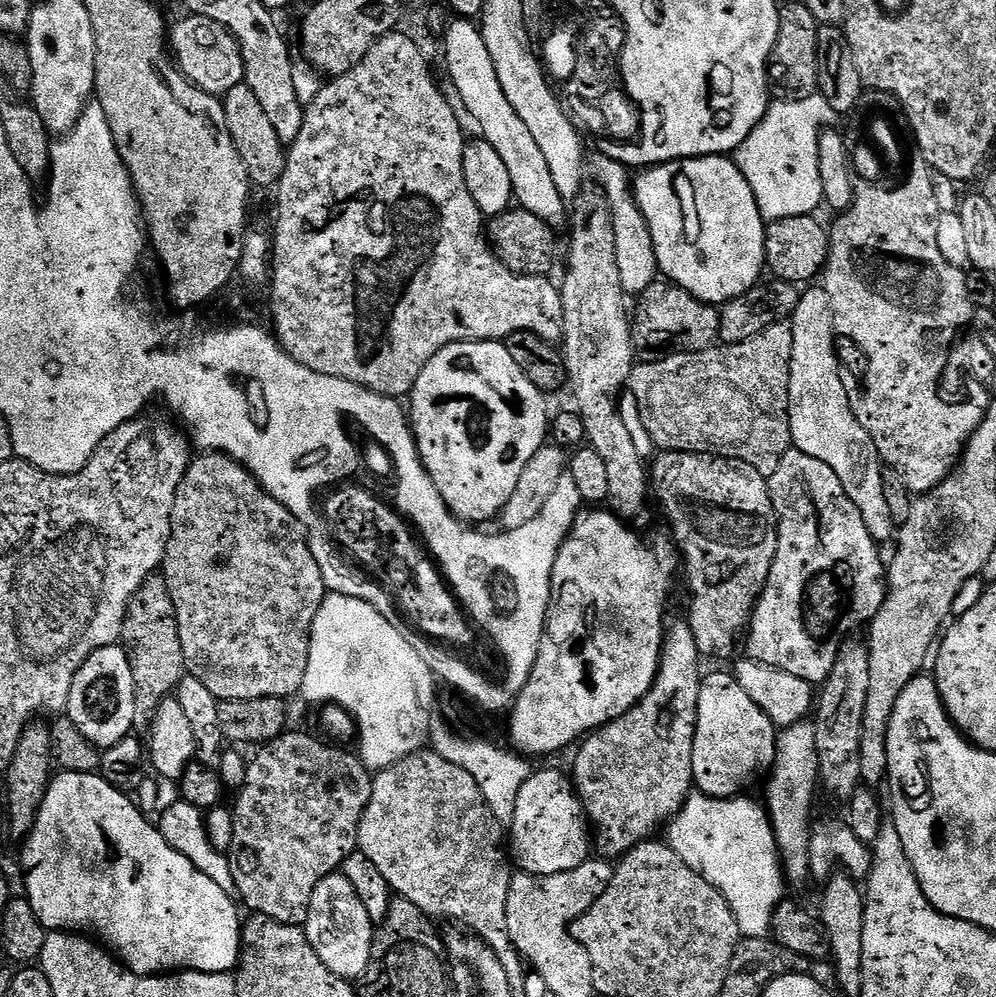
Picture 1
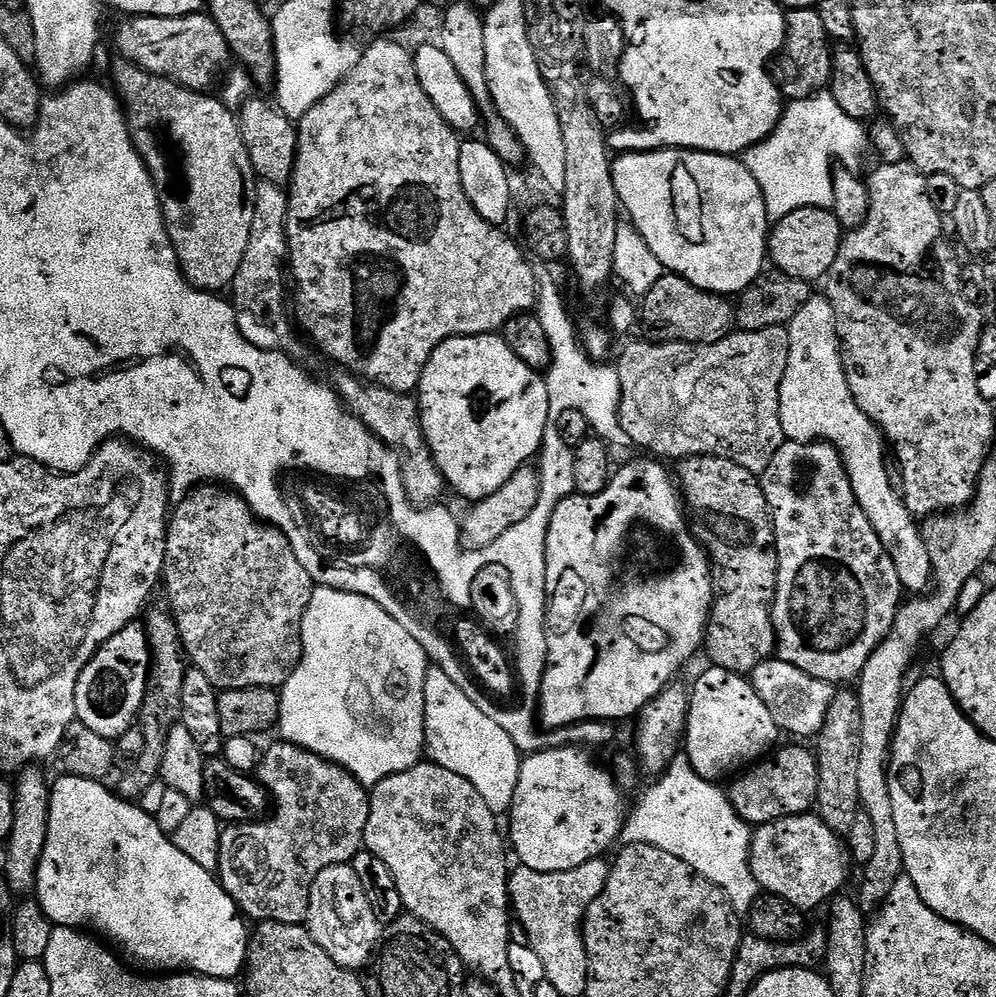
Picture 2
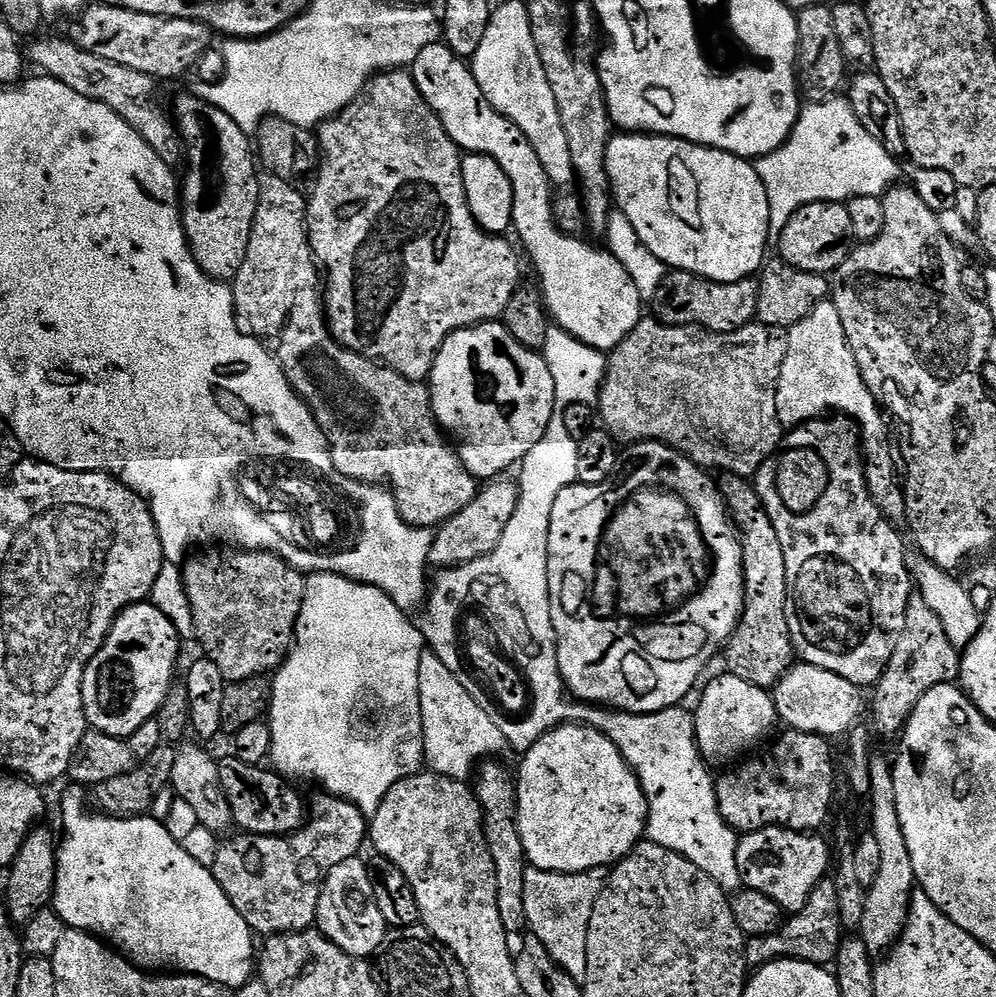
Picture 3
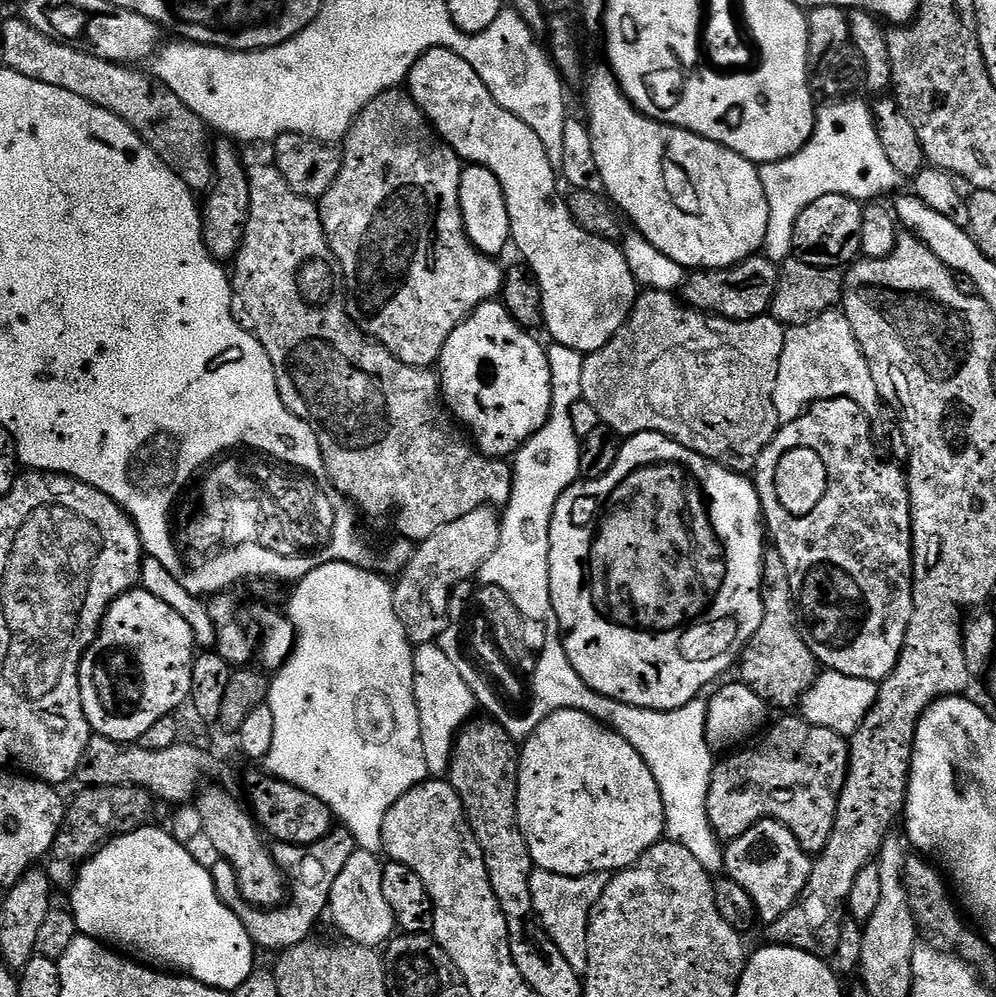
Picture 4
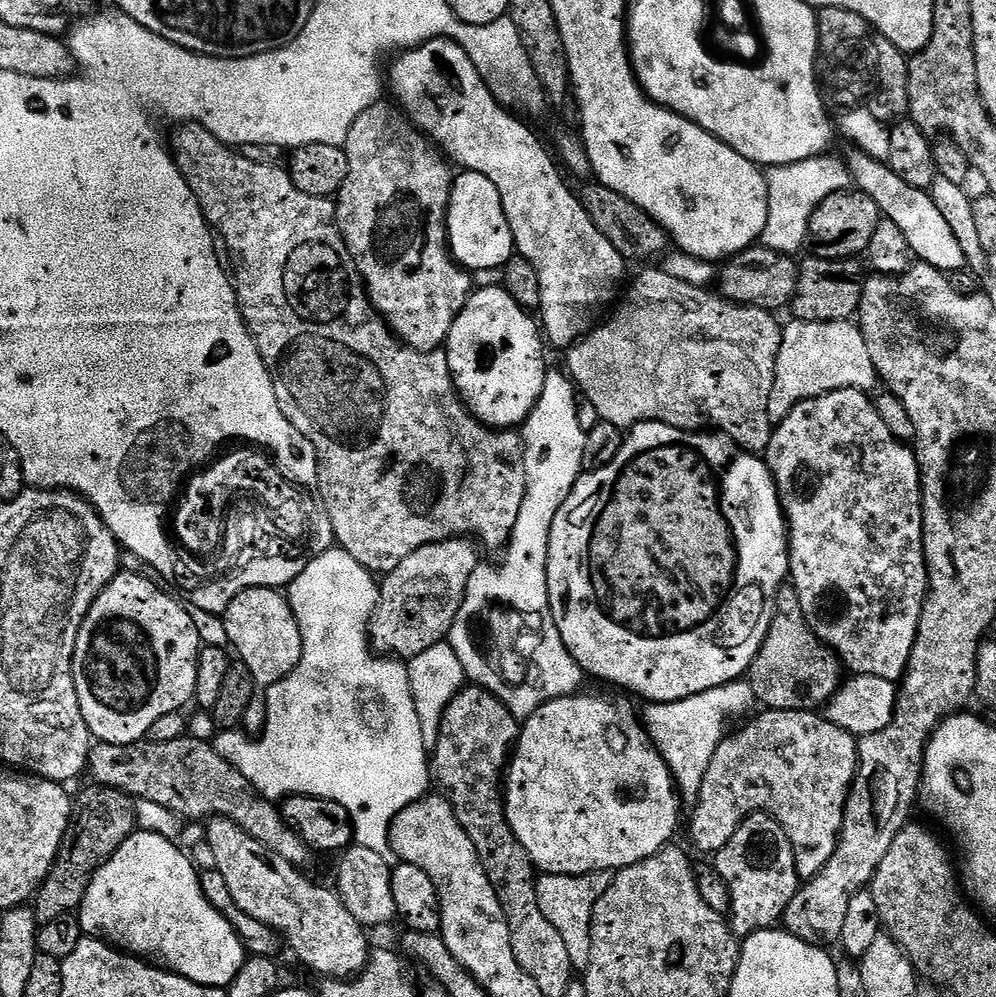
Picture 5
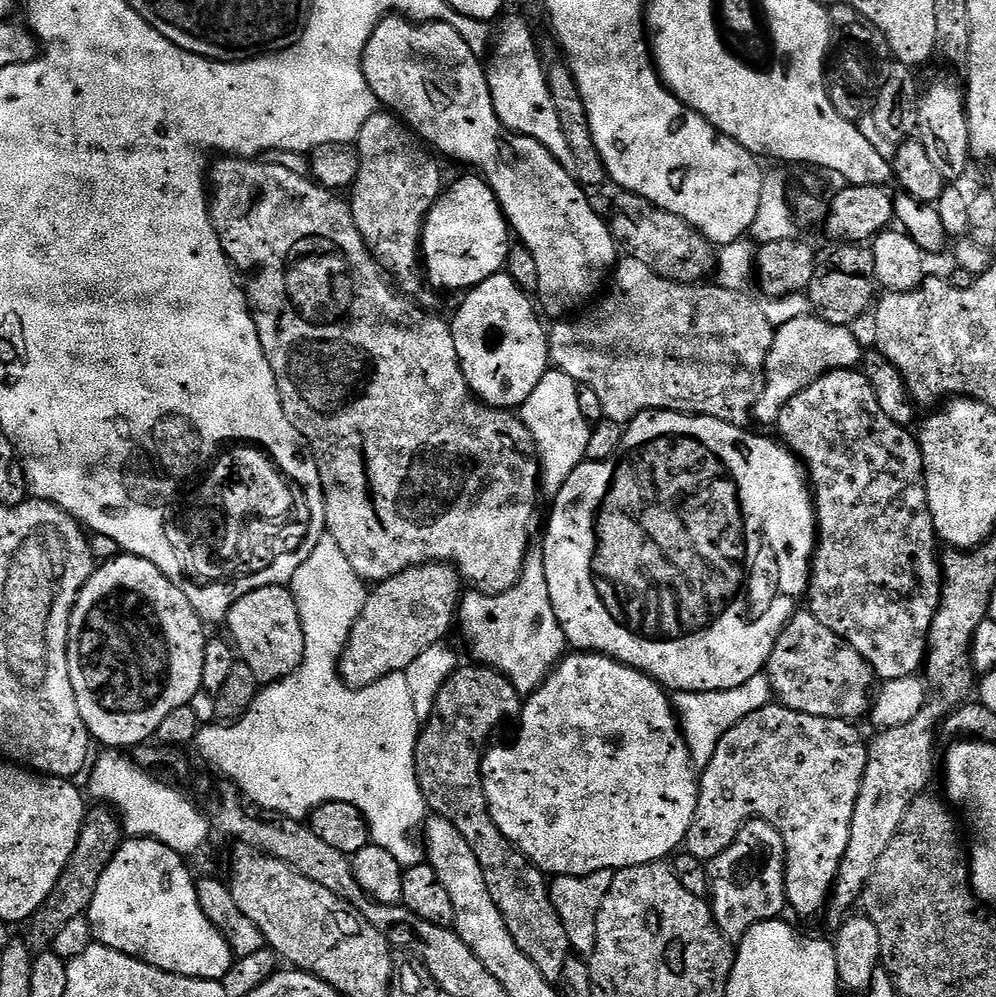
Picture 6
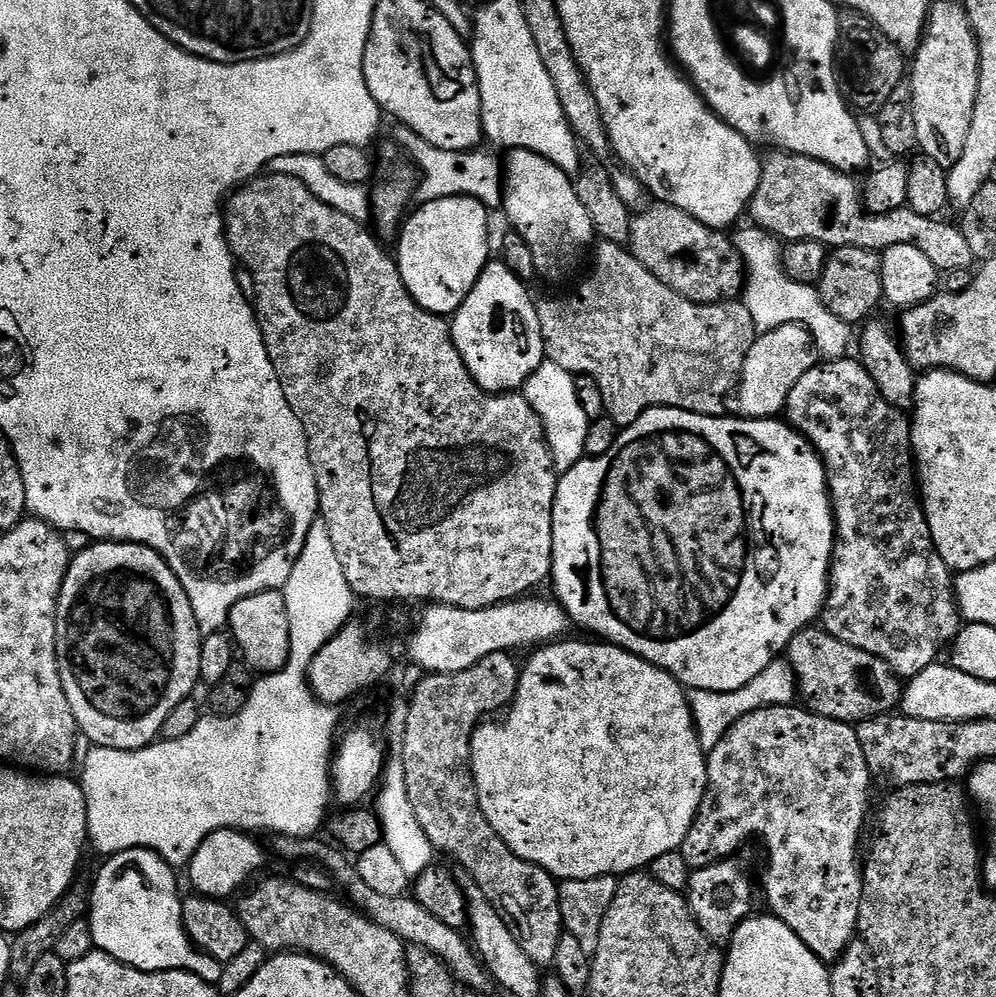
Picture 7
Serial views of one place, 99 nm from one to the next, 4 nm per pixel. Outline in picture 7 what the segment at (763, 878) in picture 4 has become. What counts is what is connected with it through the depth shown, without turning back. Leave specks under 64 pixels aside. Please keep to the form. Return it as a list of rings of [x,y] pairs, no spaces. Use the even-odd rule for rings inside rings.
[[[735,859],[721,860],[719,864],[711,864],[705,868],[693,871],[688,883],[686,899],[688,909],[698,922],[702,934],[710,938],[710,942],[717,946],[728,946],[732,943],[732,936],[736,933],[742,921],[753,915],[758,900],[758,884],[748,877],[748,872]]]

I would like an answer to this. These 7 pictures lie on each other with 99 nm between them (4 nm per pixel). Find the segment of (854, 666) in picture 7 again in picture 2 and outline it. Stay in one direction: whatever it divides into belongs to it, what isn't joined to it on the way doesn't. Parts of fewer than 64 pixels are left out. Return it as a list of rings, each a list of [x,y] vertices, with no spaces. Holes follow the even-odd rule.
[[[685,456],[677,468],[680,469],[675,469],[674,476],[682,489],[682,500],[690,517],[692,535],[700,541],[709,561],[718,569],[718,595],[712,601],[712,611],[708,613],[708,630],[704,633],[702,645],[703,651],[708,651],[707,663],[711,667],[747,677],[762,662],[773,659],[776,650],[772,603],[776,597],[780,563],[776,553],[772,513],[768,510],[760,476],[732,460],[717,456]]]

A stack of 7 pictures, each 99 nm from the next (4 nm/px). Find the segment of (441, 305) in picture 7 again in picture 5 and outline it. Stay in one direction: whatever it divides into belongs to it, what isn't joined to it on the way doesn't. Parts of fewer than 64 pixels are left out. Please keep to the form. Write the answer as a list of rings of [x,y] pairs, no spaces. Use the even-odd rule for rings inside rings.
[[[464,170],[453,179],[448,203],[448,247],[453,260],[472,274],[503,269],[514,255],[504,203],[498,194],[498,186],[494,186],[486,174]]]

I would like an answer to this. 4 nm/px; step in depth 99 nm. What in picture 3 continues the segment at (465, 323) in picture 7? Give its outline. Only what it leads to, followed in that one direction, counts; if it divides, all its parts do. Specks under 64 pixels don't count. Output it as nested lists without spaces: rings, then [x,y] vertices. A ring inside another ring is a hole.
[[[503,322],[475,324],[473,328],[459,328],[452,332],[432,362],[430,391],[432,413],[436,423],[455,441],[460,467],[465,468],[480,482],[487,482],[507,473],[504,472],[507,468],[515,469],[530,454],[530,450],[534,450],[534,446],[542,442],[550,426],[550,418],[557,415],[556,380],[557,377],[544,361],[543,355],[522,346],[522,342],[518,342],[514,334],[506,330]]]

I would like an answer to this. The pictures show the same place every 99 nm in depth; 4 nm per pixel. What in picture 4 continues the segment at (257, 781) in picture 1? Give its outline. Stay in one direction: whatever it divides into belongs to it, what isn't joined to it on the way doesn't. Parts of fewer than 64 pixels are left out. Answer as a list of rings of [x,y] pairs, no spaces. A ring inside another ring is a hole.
[[[343,826],[333,827],[328,836],[308,847],[277,843],[272,848],[272,856],[286,877],[290,899],[274,908],[255,908],[250,902],[243,900],[236,881],[236,872],[230,866],[230,862],[222,859],[217,862],[211,870],[212,881],[217,894],[220,895],[220,901],[227,904],[230,910],[234,910],[242,926],[246,926],[246,934],[250,934],[253,945],[260,950],[265,948],[266,951],[272,952],[271,954],[279,954],[290,950],[290,946],[306,942],[315,933],[312,931],[315,930],[320,915],[328,912],[332,887],[338,874],[342,874],[342,866],[350,862],[357,850],[356,839]]]

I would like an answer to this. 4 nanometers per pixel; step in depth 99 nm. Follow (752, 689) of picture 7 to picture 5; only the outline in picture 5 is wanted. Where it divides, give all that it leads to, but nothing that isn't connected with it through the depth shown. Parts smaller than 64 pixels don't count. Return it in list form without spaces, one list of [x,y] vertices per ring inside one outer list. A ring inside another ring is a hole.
[[[741,678],[725,684],[723,688],[711,688],[702,694],[694,694],[690,698],[682,698],[678,702],[665,704],[649,703],[642,712],[642,723],[648,730],[656,749],[667,762],[676,782],[679,795],[685,801],[695,801],[702,790],[702,778],[706,778],[706,766],[710,766],[710,758],[714,758],[714,750],[718,750],[721,740],[726,735],[724,727],[728,724],[728,716],[740,716],[754,704],[752,685]]]

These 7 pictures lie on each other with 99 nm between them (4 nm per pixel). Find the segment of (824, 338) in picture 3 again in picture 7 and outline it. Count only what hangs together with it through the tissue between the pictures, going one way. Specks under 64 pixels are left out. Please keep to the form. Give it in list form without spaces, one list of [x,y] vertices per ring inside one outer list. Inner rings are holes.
[[[800,324],[778,326],[757,335],[750,354],[744,358],[740,382],[726,401],[727,411],[741,420],[779,417],[788,407],[790,390],[798,386],[798,378],[815,368],[817,363],[816,344],[812,341],[811,334]]]

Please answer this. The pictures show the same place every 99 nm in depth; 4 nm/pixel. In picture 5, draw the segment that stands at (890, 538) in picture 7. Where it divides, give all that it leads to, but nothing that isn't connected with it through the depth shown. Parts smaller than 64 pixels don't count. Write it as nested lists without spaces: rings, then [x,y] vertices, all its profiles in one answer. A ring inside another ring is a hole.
[[[843,388],[798,402],[798,406],[794,406],[794,410],[790,410],[790,414],[786,414],[786,418],[773,427],[766,463],[776,483],[780,506],[784,509],[784,518],[788,522],[790,584],[802,602],[802,614],[811,626],[813,634],[819,638],[821,644],[839,656],[841,665],[847,671],[849,668],[849,673],[877,676],[893,682],[903,681],[910,662],[910,650],[914,650],[924,599],[928,597],[928,567],[924,557],[924,499],[920,493],[920,467],[915,451],[890,434],[889,427],[879,417],[873,397],[869,393]]]

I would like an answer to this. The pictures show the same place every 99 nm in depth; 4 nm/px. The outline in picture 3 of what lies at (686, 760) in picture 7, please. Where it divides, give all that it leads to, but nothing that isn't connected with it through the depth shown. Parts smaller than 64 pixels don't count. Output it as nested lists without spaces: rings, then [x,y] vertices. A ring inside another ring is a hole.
[[[557,724],[551,728],[547,734],[540,736],[534,746],[530,746],[528,751],[523,753],[520,764],[520,776],[516,780],[516,825],[518,834],[524,847],[524,855],[527,863],[538,870],[547,872],[589,872],[595,868],[607,869],[609,866],[615,866],[632,853],[633,848],[641,843],[648,826],[648,799],[642,790],[640,780],[636,777],[636,771],[622,758],[622,754],[614,742],[598,730],[583,724]]]

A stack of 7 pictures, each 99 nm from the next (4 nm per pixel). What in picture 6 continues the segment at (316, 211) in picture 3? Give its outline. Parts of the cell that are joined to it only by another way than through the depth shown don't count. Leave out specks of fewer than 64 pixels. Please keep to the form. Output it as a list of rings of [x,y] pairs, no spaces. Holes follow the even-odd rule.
[[[377,110],[368,118],[354,143],[360,155],[358,178],[350,189],[354,226],[358,226],[358,234],[362,234],[372,257],[396,287],[405,296],[416,298],[426,288],[420,251],[424,220],[442,191],[437,157],[403,120],[388,110]]]

